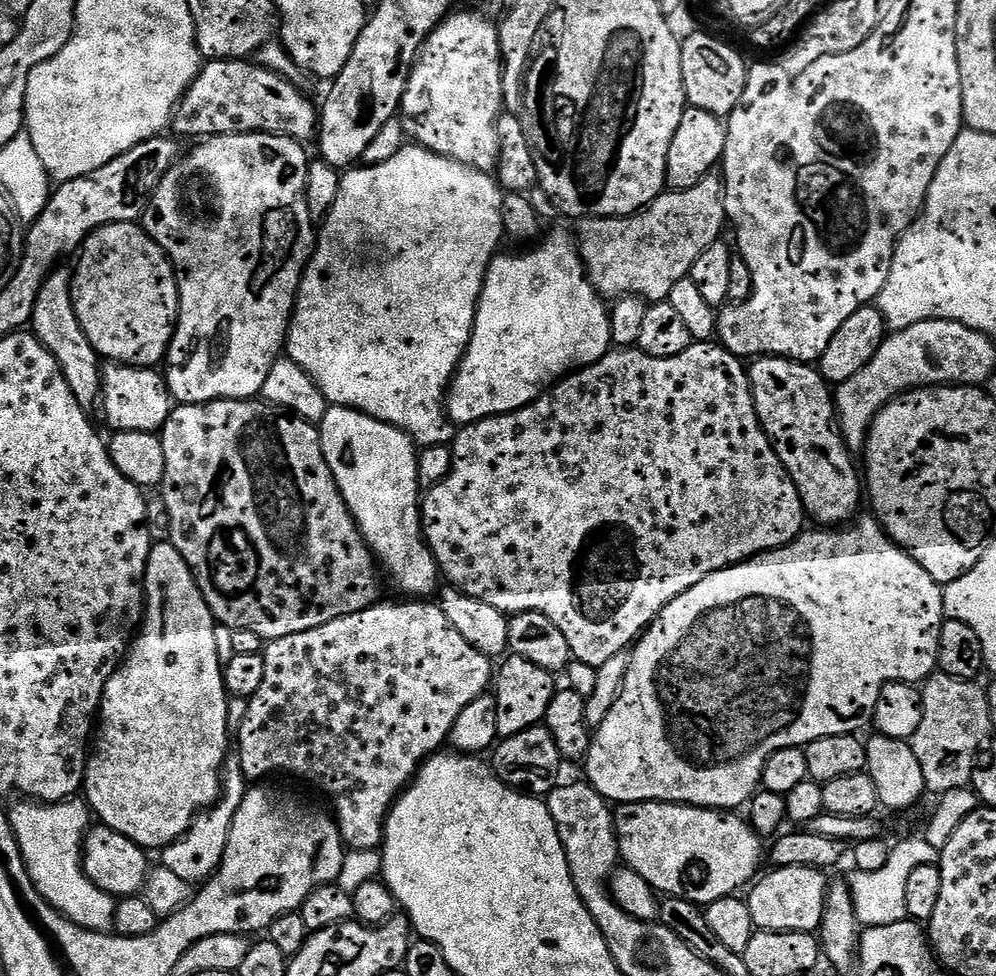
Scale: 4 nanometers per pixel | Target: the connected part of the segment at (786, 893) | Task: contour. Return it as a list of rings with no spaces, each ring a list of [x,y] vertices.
[[[786,866],[766,872],[746,892],[750,918],[756,929],[761,932],[815,933],[824,921],[829,877],[824,877],[827,875],[821,869],[810,866]]]

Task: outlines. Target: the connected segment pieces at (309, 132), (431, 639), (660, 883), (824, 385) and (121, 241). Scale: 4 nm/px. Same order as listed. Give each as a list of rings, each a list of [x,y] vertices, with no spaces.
[[[251,59],[243,60],[209,60],[201,67],[194,82],[187,88],[186,94],[180,100],[178,108],[173,112],[171,131],[177,137],[207,138],[210,136],[225,136],[234,133],[265,132],[271,136],[285,136],[291,140],[308,142],[318,132],[318,108],[312,105],[302,93],[296,89],[297,85],[263,68],[259,62]]]
[[[412,598],[408,604],[384,604],[377,602],[371,608],[358,614],[350,614],[342,618],[334,618],[334,622],[326,622],[326,626],[318,626],[314,630],[302,630],[302,634],[290,634],[286,638],[271,641],[262,655],[266,666],[266,675],[262,677],[262,686],[258,686],[258,694],[248,700],[246,718],[242,718],[242,726],[235,733],[234,744],[240,747],[238,759],[240,769],[244,771],[244,779],[248,782],[264,782],[267,776],[301,776],[304,780],[316,784],[320,792],[328,795],[332,803],[331,811],[340,825],[340,837],[351,850],[379,849],[384,842],[384,823],[392,805],[400,798],[401,792],[416,779],[425,760],[437,755],[443,744],[449,743],[454,722],[458,722],[458,714],[474,702],[474,698],[485,695],[494,680],[494,664],[482,650],[474,650],[454,626],[450,626],[450,618],[446,618],[439,603],[425,602],[420,598]]]
[[[643,800],[641,804],[619,805],[615,809],[614,815],[616,817],[616,837],[618,838],[618,846],[620,847],[621,861],[627,867],[633,868],[638,874],[642,874],[642,878],[646,878],[646,882],[650,882],[650,886],[656,889],[657,893],[663,894],[665,897],[677,896],[683,900],[689,900],[692,904],[707,906],[727,896],[735,896],[741,890],[747,889],[757,879],[758,873],[761,871],[760,859],[763,856],[765,859],[766,856],[766,848],[760,845],[763,844],[762,837],[753,830],[751,823],[745,817],[743,820],[740,814],[732,810],[695,808],[692,804],[663,804],[661,800]]]
[[[782,356],[753,359],[748,381],[760,425],[790,474],[805,513],[820,526],[847,525],[861,511],[862,476],[840,432],[834,392],[828,381],[811,363],[785,360]]]
[[[139,223],[107,224],[84,241],[79,256],[72,277],[74,310],[96,353],[108,362],[156,368],[159,360],[161,363],[168,355],[176,320],[180,317],[180,285],[176,283],[176,269],[171,260]]]

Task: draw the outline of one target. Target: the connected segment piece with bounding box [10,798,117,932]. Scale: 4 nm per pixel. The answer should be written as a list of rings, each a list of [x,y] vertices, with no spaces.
[[[73,798],[59,804],[20,802],[10,808],[10,819],[21,856],[34,886],[42,898],[68,920],[92,932],[108,932],[115,922],[117,901],[98,890],[84,874],[82,849],[90,827],[90,809],[83,799]]]

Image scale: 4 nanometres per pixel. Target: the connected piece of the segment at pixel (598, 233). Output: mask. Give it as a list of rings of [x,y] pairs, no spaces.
[[[709,174],[689,188],[665,191],[647,208],[631,216],[623,218],[593,216],[581,219],[579,224],[580,256],[584,259],[584,268],[589,274],[592,285],[601,296],[619,298],[635,294],[648,302],[664,302],[667,301],[670,289],[691,273],[694,262],[698,262],[698,254],[702,254],[706,246],[721,239],[720,231],[726,228],[724,181],[719,175]]]

